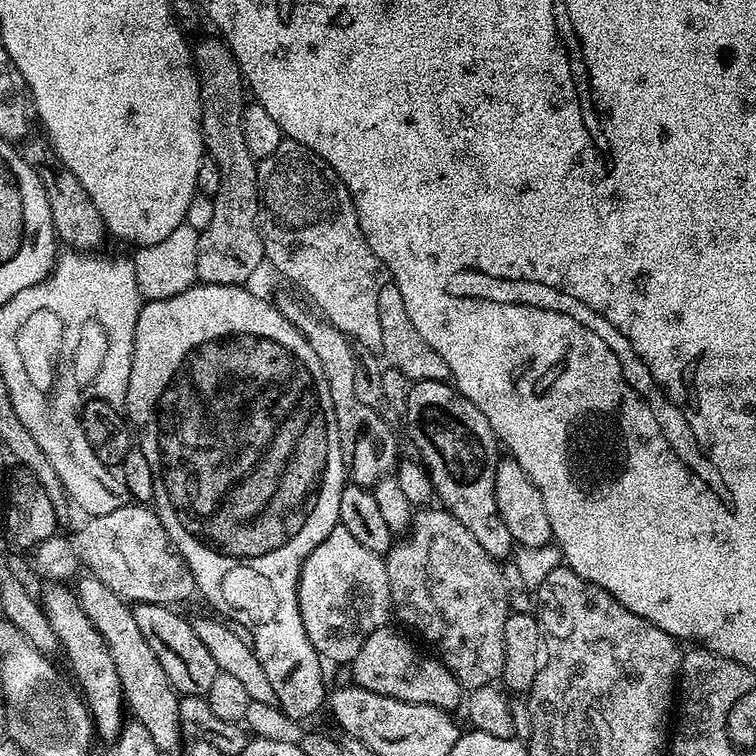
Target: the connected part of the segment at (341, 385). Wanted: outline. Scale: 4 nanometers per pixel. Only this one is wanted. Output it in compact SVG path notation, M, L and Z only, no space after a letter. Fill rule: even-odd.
M292 296L275 297L274 303L276 309L303 334L306 342L310 342L310 350L314 350L314 354L318 354L318 362L322 362L322 374L326 374L326 386L330 386L334 418L338 422L338 438L347 479L363 488L375 488L379 480L395 473L402 453L396 445L396 436L392 433L391 426L380 417L381 413L358 402L358 390L354 390L358 352L353 341L317 315L307 303L299 304Z

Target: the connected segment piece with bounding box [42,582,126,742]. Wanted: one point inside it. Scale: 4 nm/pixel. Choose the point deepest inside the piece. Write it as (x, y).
(87, 654)

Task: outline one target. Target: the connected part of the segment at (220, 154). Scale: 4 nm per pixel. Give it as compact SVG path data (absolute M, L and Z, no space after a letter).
M219 35L204 36L195 41L192 49L192 62L196 69L196 77L200 80L200 129L204 139L205 153L218 162L220 185L215 196L211 197L214 214L210 226L199 231L198 258L196 279L201 284L235 284L247 285L248 279L265 263L264 239L260 233L262 223L262 205L258 190L258 170L256 161L246 146L246 138L242 134L242 114L246 107L246 85L244 75L240 72L234 54L228 49L228 43Z

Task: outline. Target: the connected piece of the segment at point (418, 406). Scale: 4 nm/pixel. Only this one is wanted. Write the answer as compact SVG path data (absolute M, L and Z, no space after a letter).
M417 380L408 389L404 412L408 416L408 436L416 447L415 455L428 469L432 491L439 503L452 512L474 538L478 538L486 554L499 561L503 561L504 556L511 557L514 541L494 502L498 441L482 410L478 410L478 406L474 406L474 402L466 399L451 383Z

